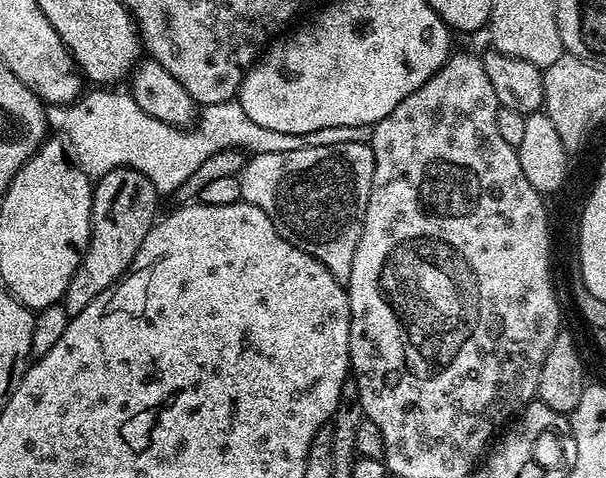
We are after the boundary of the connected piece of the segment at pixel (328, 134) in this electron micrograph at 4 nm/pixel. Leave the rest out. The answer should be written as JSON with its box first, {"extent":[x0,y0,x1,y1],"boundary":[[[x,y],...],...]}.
{"extent":[45,91,371,194],"boundary":[[[89,91],[70,104],[48,105],[45,110],[48,127],[52,131],[54,128],[55,131],[62,132],[57,134],[67,141],[72,159],[86,176],[100,178],[116,168],[134,168],[153,183],[159,194],[176,193],[177,188],[183,186],[183,182],[187,182],[191,174],[195,174],[196,168],[202,162],[207,162],[211,154],[219,154],[219,150],[240,148],[246,154],[256,154],[286,152],[339,142],[369,144],[371,140],[371,128],[368,124],[324,128],[306,136],[279,134],[251,122],[251,118],[243,114],[243,106],[236,99],[206,104],[200,109],[192,127],[176,128],[167,122],[159,122],[159,118],[151,118],[151,114],[143,114],[128,91]]]}

